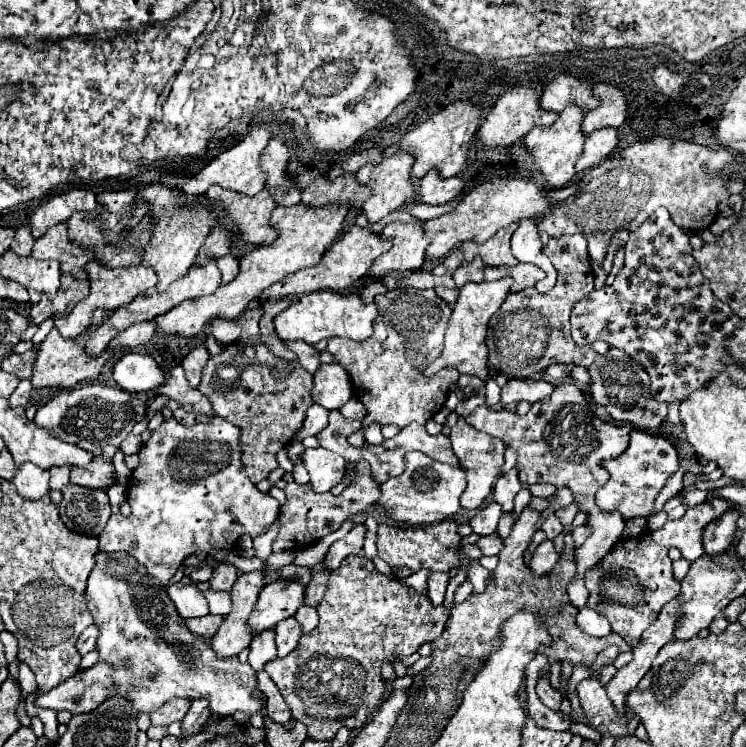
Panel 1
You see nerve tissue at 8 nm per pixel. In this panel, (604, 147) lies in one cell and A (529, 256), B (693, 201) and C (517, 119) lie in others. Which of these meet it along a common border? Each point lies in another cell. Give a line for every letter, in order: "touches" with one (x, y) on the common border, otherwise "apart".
A: apart
B: touches (599, 163)
C: apart

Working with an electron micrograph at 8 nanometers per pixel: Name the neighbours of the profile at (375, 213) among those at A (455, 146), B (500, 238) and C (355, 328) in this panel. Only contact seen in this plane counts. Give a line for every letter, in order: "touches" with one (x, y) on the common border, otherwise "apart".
A: touches (411, 165)
B: apart
C: apart

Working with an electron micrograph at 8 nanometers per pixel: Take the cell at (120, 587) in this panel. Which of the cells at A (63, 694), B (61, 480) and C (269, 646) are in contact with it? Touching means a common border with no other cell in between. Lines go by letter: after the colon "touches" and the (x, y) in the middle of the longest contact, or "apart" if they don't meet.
A: touches (111, 675)
B: apart
C: touches (251, 667)

